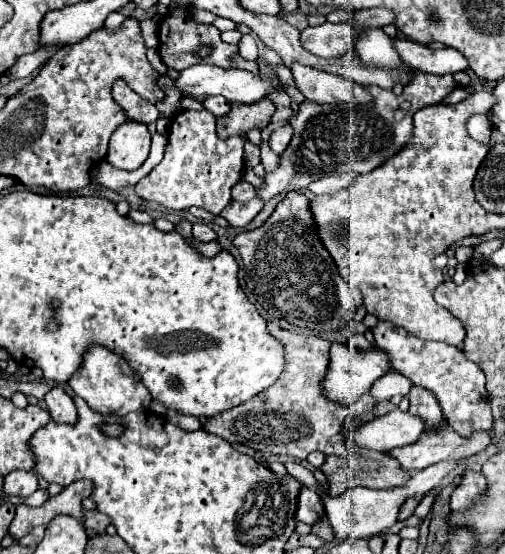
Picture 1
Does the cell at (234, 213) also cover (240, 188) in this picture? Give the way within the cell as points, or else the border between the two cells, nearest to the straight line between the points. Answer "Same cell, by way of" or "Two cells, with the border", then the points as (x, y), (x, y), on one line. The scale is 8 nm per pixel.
Two cells, with the border (231, 200), (246, 202), (250, 201), (250, 199), (256, 198)

